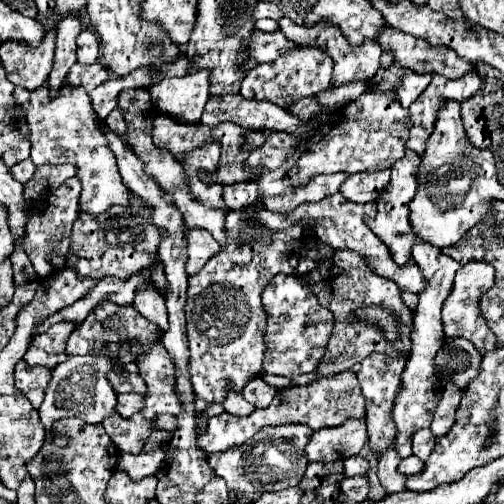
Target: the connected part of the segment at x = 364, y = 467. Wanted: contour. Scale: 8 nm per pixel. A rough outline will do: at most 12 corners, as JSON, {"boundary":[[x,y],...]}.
{"boundary":[[359,454],[347,458],[345,476],[365,476],[367,460]]}

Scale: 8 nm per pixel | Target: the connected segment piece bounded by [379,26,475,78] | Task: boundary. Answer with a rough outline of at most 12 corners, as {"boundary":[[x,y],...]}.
{"boundary":[[387,26],[379,44],[419,74],[461,78],[475,70],[447,46]]}

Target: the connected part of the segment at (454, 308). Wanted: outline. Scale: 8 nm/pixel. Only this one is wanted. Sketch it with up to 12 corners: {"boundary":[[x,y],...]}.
{"boundary":[[485,262],[465,264],[443,306],[447,338],[497,348],[479,310],[495,282]]}

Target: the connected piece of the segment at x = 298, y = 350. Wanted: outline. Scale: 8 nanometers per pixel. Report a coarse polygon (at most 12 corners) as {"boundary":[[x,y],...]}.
{"boundary":[[293,274],[263,290],[263,372],[315,372],[333,314]]}

